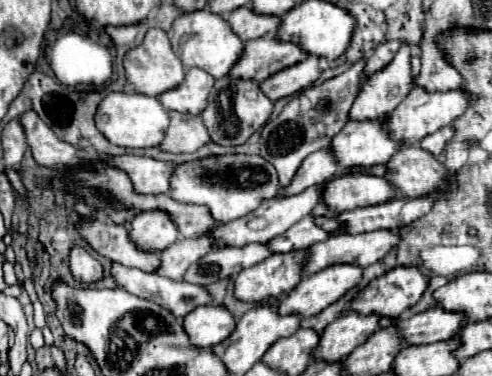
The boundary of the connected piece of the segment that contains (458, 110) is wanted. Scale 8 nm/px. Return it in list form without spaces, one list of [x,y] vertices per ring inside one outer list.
[[[413,86],[409,96],[389,116],[393,116],[393,128],[397,128],[397,136],[401,136],[405,144],[415,144],[427,134],[433,134],[435,130],[453,124],[453,120],[471,106],[471,100],[475,100],[475,96],[471,96],[463,88],[449,92],[427,92],[423,86]]]

